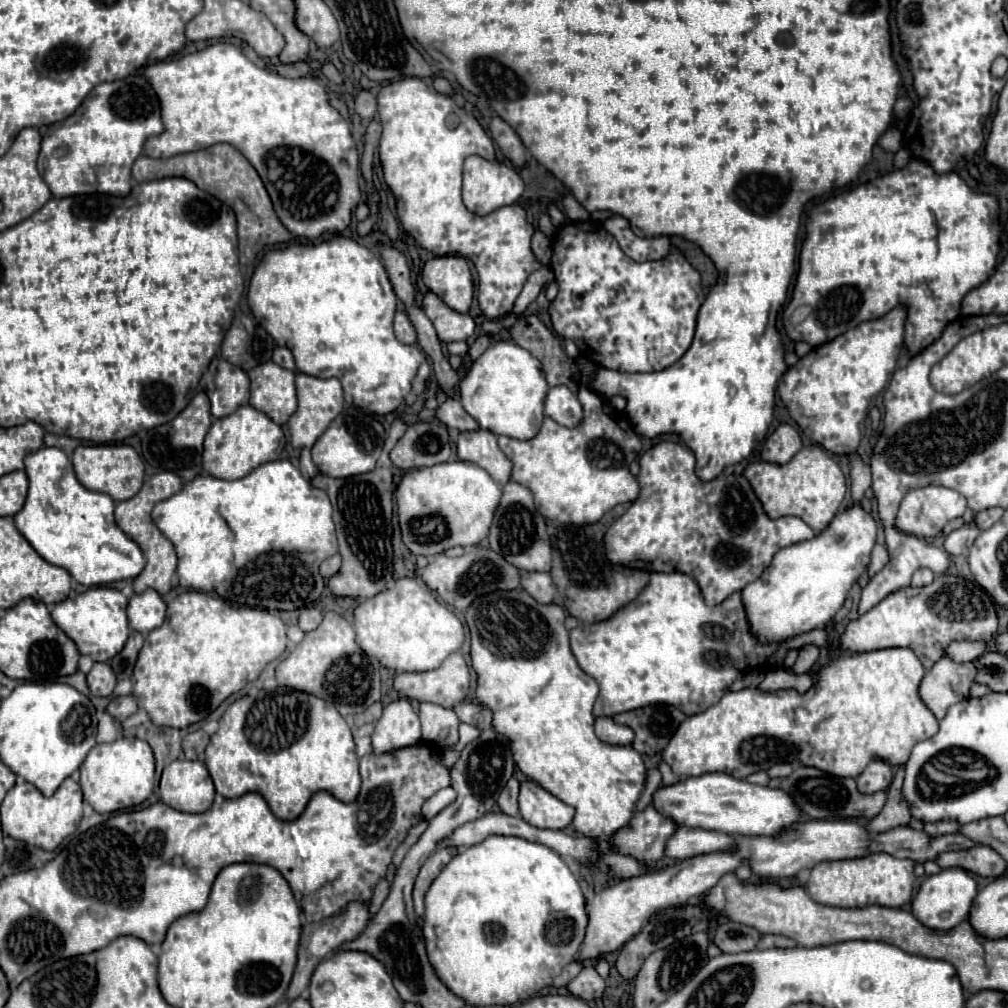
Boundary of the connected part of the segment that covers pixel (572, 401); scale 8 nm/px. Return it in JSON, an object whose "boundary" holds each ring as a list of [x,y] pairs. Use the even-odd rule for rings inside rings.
{"boundary":[[[551,387],[545,397],[545,415],[563,427],[577,427],[583,421],[583,407],[567,387]]]}

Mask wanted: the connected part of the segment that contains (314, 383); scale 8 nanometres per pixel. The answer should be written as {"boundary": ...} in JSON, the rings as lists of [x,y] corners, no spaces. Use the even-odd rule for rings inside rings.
{"boundary":[[[297,373],[295,385],[297,385],[299,405],[297,405],[297,411],[289,419],[291,445],[295,449],[303,449],[303,447],[309,449],[317,441],[317,437],[321,437],[321,433],[331,425],[331,421],[341,413],[343,389],[337,379],[319,379],[319,377],[311,377],[305,373]]]}

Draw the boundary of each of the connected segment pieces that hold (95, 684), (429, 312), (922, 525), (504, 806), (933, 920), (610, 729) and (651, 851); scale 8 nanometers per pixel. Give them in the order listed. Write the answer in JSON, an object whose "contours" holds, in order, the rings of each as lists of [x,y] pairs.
{"contours":[[[[95,663],[91,673],[87,675],[87,683],[93,695],[111,695],[115,685],[117,685],[117,677],[111,669],[109,663]]],[[[427,293],[423,297],[423,311],[431,319],[441,341],[465,341],[475,331],[475,319],[469,313],[459,313],[447,307],[435,293]]],[[[929,485],[929,487],[921,487],[921,489],[913,489],[909,491],[903,501],[901,501],[901,507],[899,507],[899,513],[897,513],[897,527],[903,531],[903,533],[911,533],[915,537],[937,537],[941,533],[941,529],[951,521],[951,519],[957,519],[957,517],[963,517],[967,511],[967,501],[961,493],[953,491],[953,489],[947,489],[947,487],[935,487],[935,485]]],[[[513,777],[513,779],[505,785],[505,789],[501,791],[501,795],[499,795],[499,799],[497,799],[499,809],[501,809],[503,813],[507,813],[507,815],[517,815],[517,813],[519,813],[519,809],[517,809],[517,795],[519,795],[519,781]]],[[[943,869],[937,875],[931,875],[923,881],[919,887],[917,897],[911,903],[911,913],[931,929],[953,929],[961,921],[967,919],[969,907],[973,903],[973,897],[977,893],[977,883],[971,877],[971,873],[965,873],[963,869]]],[[[597,717],[595,733],[601,741],[609,745],[629,745],[633,743],[633,731],[627,725],[615,723],[611,717]]],[[[653,803],[641,813],[635,813],[629,827],[613,835],[613,847],[619,853],[633,855],[639,861],[653,865],[665,857],[667,841],[675,835],[677,823],[661,815]]]]}

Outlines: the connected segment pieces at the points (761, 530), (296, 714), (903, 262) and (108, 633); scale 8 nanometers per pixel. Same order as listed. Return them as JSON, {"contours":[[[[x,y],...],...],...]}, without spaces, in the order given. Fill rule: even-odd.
{"contours":[[[[659,441],[653,449],[645,451],[639,459],[639,485],[641,497],[621,515],[605,533],[605,555],[613,565],[637,567],[647,571],[681,571],[691,575],[705,597],[707,605],[719,605],[731,593],[745,589],[753,583],[771,563],[773,555],[793,543],[813,539],[815,531],[799,517],[769,519],[761,501],[753,493],[743,475],[719,475],[713,481],[701,481],[695,475],[695,457],[689,449],[673,441]]],[[[277,687],[275,691],[259,691],[253,697],[241,697],[227,707],[219,719],[219,731],[213,735],[205,749],[205,765],[215,783],[215,789],[223,797],[241,797],[243,793],[255,791],[263,795],[271,811],[283,819],[297,819],[307,801],[317,791],[329,791],[339,801],[355,801],[361,787],[359,757],[347,721],[339,715],[335,705],[321,701],[315,695],[295,691],[289,687]]],[[[913,159],[907,167],[831,197],[809,213],[797,283],[783,313],[785,325],[789,331],[795,331],[797,339],[801,337],[813,347],[819,347],[857,327],[857,323],[879,319],[897,305],[905,305],[907,323],[903,347],[907,355],[913,357],[937,341],[945,327],[961,315],[965,293],[995,273],[1001,253],[1001,235],[1003,227],[999,225],[999,203],[995,195],[973,191],[955,171],[937,173],[929,163]],[[801,305],[809,305],[811,313],[801,325],[791,327],[789,319]]],[[[93,587],[85,593],[65,599],[55,605],[51,613],[59,629],[71,637],[81,655],[89,655],[93,661],[113,659],[125,645],[129,637],[129,619],[127,619],[127,597],[113,587]]]]}

